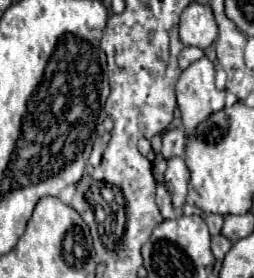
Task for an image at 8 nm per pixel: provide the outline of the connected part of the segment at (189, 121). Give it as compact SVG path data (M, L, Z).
M202 57L184 69L176 83L176 99L186 133L192 135L198 123L214 111L220 111L224 107L224 97L226 91L216 87L216 71L208 57Z

